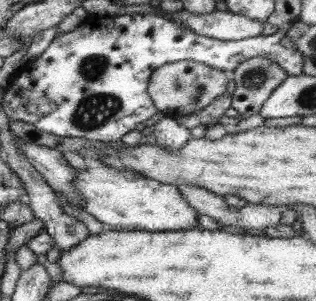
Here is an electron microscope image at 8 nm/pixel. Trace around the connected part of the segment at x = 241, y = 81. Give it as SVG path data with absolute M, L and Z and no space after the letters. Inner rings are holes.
M268 58L245 61L233 71L235 91L231 107L243 118L255 115L273 94L273 91L288 77L288 74Z

